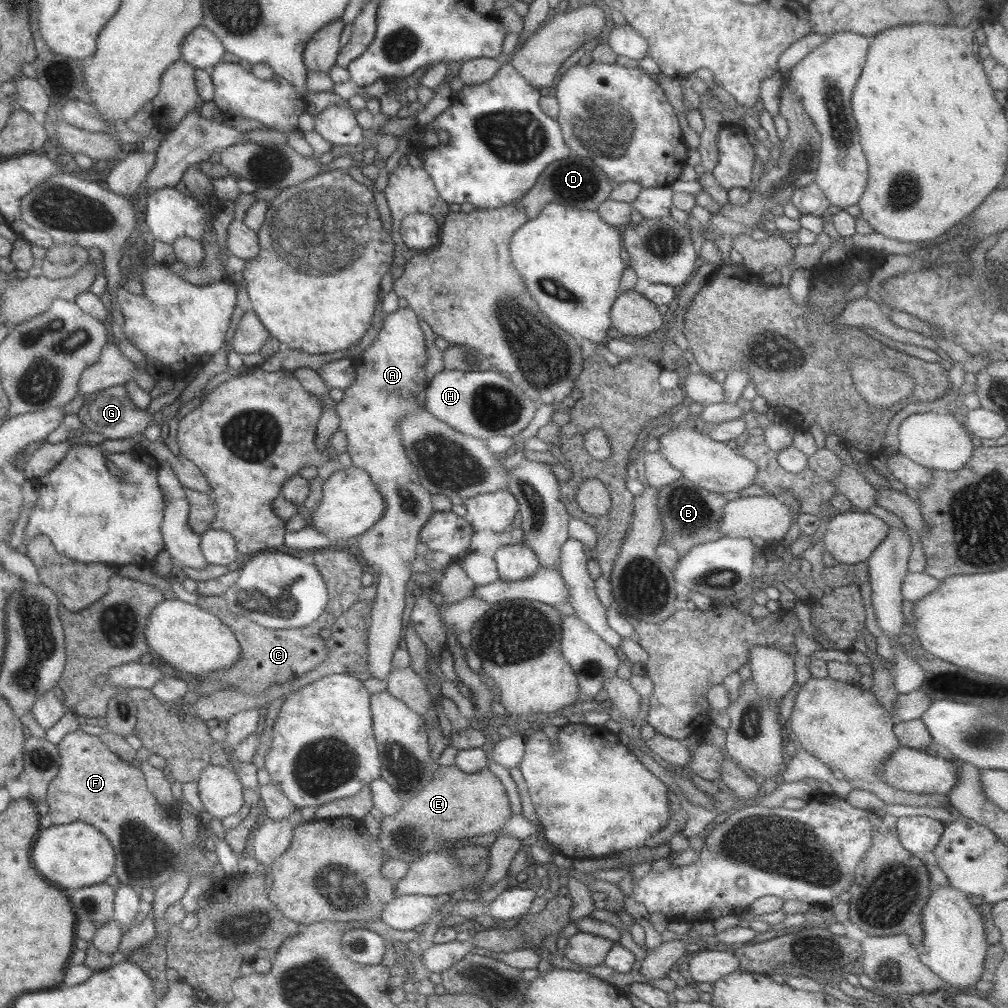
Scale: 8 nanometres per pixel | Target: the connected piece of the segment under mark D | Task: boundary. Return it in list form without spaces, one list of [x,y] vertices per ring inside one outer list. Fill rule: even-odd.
[[[572,154],[563,160],[556,160],[544,170],[544,178],[534,184],[534,188],[521,198],[521,204],[525,209],[529,220],[538,217],[538,214],[550,204],[558,202],[564,206],[573,207],[577,210],[598,211],[604,200],[610,198],[614,182],[602,172],[602,169],[586,158]]]

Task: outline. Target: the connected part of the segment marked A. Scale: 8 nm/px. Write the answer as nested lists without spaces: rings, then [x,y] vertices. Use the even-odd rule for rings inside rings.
[[[402,307],[394,312],[386,314],[383,326],[378,330],[378,336],[366,348],[362,356],[353,359],[356,369],[356,380],[344,389],[344,396],[337,402],[337,413],[340,417],[339,430],[346,433],[347,451],[350,453],[353,465],[368,472],[372,482],[376,485],[380,495],[386,501],[386,510],[382,512],[382,518],[360,535],[358,545],[360,552],[368,567],[377,575],[378,587],[374,607],[371,609],[369,626],[369,654],[368,668],[372,678],[386,680],[392,670],[392,654],[403,645],[406,618],[404,609],[406,602],[406,584],[410,580],[411,563],[418,559],[416,554],[419,544],[420,531],[426,521],[434,514],[432,494],[428,492],[420,480],[418,472],[410,460],[404,444],[402,444],[402,432],[400,432],[400,419],[412,411],[418,411],[426,406],[426,364],[428,356],[424,332],[419,324],[418,315],[410,307]]]

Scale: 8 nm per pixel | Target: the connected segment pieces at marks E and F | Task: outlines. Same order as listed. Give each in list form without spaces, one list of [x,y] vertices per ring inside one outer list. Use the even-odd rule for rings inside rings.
[[[456,765],[438,766],[431,781],[414,798],[404,801],[402,808],[392,816],[384,816],[380,820],[378,844],[384,854],[389,854],[386,858],[403,860],[412,864],[426,853],[441,855],[441,851],[444,853],[443,846],[446,843],[499,831],[512,815],[504,784],[489,768],[480,769],[475,773],[466,773]]]
[[[82,728],[67,733],[57,744],[60,753],[60,768],[54,780],[50,781],[46,801],[49,806],[49,815],[53,824],[70,824],[74,821],[84,821],[92,824],[99,832],[102,832],[112,843],[116,852],[116,864],[114,872],[119,882],[134,887],[136,892],[143,888],[161,887],[170,880],[171,874],[178,869],[188,871],[190,880],[204,875],[214,884],[217,891],[221,888],[221,880],[214,878],[214,864],[218,862],[216,852],[200,848],[198,844],[190,848],[184,844],[179,814],[181,810],[162,806],[146,784],[145,776],[140,768],[128,764],[117,754],[114,754],[98,735],[92,735]]]

